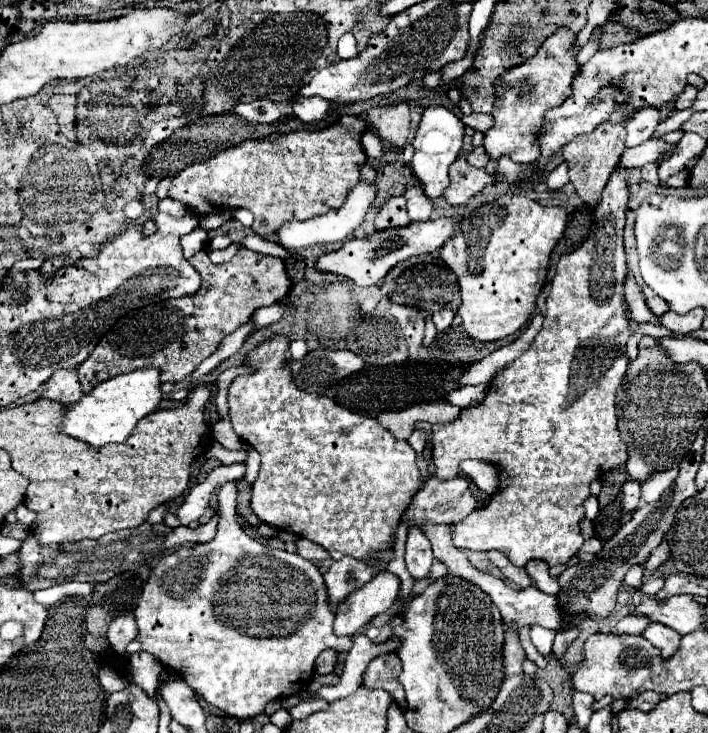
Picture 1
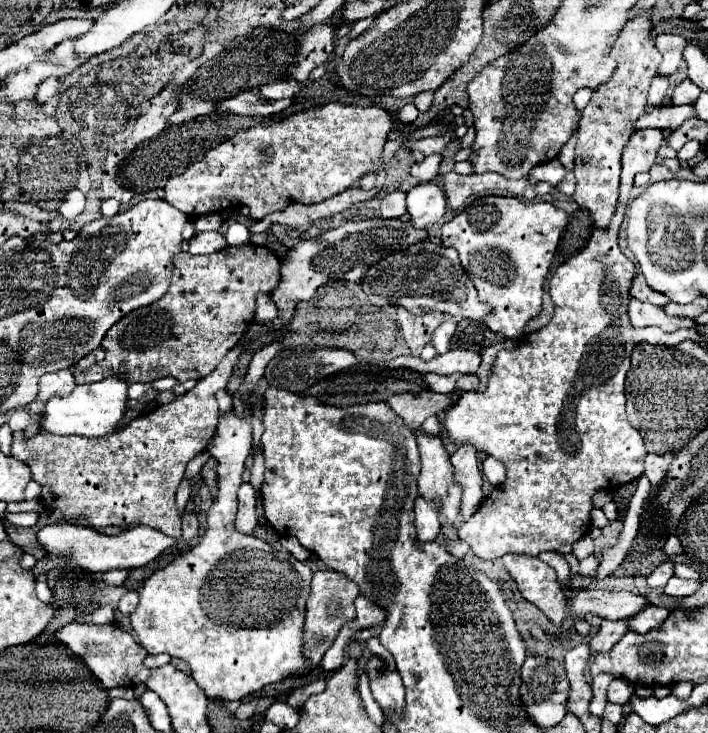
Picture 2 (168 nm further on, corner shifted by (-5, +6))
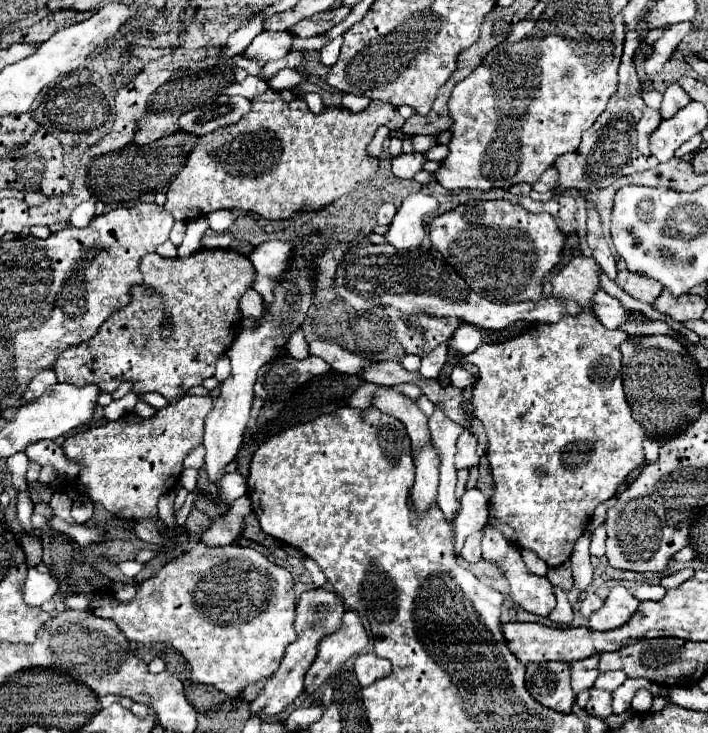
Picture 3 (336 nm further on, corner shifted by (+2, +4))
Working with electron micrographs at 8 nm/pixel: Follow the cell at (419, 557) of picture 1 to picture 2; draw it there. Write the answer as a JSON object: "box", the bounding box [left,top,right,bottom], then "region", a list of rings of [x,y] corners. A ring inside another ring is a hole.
{"box":[414,496,440,542],"region":[[[424,496],[416,498],[414,512],[416,512],[416,530],[418,530],[418,540],[420,542],[430,542],[436,538],[440,530],[440,518],[438,510],[440,504],[436,500],[428,500]]]}

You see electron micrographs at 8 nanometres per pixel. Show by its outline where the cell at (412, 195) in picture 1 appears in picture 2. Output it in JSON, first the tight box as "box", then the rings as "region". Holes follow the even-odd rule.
{"box":[412,154,442,182],"region":[[[430,154],[422,162],[412,164],[412,176],[416,176],[420,182],[430,182],[436,174],[440,174],[440,162],[442,154]]]}

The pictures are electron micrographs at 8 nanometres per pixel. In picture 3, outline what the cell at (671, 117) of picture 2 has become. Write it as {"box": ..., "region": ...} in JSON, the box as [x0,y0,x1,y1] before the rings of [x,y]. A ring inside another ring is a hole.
{"box":[555,32,651,192],"region":[[[635,32],[625,34],[625,50],[623,50],[621,66],[619,66],[617,92],[613,98],[609,98],[605,112],[595,120],[595,124],[589,130],[585,130],[585,136],[583,136],[579,148],[575,152],[561,154],[555,160],[555,166],[559,170],[559,182],[555,186],[555,192],[561,192],[565,188],[577,188],[581,192],[597,192],[601,188],[611,186],[621,176],[629,176],[637,170],[651,168],[645,164],[631,164],[633,134],[635,134],[637,120],[641,118],[641,112],[645,108],[645,100],[641,98],[641,92],[639,92],[641,82],[637,78],[637,72],[635,72],[635,66],[631,60],[639,42],[641,42],[641,34],[635,34]]]}

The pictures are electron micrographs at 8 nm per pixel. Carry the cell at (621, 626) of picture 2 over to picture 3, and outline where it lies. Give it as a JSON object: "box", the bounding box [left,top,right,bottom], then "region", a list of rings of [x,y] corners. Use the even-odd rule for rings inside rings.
{"box":[571,654,599,692],"region":[[[593,654],[585,660],[575,660],[571,664],[571,686],[575,692],[581,692],[585,688],[591,688],[595,678],[597,678],[597,662],[599,662],[599,654]]]}

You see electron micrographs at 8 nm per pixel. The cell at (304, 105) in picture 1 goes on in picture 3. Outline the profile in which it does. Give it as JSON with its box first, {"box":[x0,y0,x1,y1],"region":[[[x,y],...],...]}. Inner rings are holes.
{"box":[225,76,269,98],"region":[[[247,76],[241,84],[231,84],[229,88],[225,88],[225,94],[227,96],[241,94],[245,98],[253,98],[253,96],[259,96],[261,92],[265,92],[267,88],[269,88],[269,82],[267,80],[261,80],[257,76]]]}

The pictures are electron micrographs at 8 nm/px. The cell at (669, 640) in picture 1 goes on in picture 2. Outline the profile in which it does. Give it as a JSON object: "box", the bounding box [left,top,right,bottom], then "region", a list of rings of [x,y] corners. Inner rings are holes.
{"box":[628,604,668,634],"region":[[[646,604],[640,612],[636,612],[634,616],[628,618],[628,630],[646,634],[648,630],[660,626],[666,618],[668,618],[668,608],[662,608],[656,604]]]}

